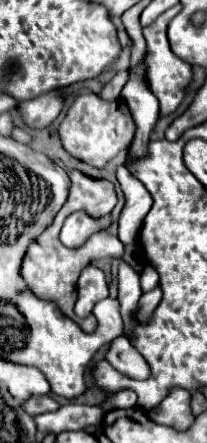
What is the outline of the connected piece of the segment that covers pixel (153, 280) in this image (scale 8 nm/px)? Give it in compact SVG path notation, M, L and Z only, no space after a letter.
M144 267L142 275L140 275L140 287L144 293L158 287L158 275L156 275L156 271L152 271L152 267Z

